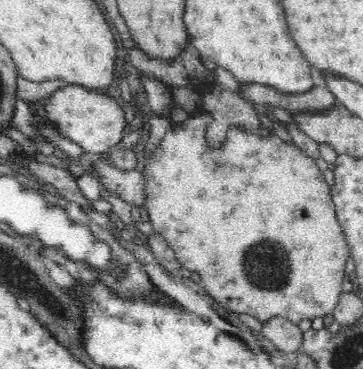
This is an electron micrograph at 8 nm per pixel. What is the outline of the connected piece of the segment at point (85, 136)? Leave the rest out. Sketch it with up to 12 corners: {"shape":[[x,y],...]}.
{"shape":[[66,84],[44,98],[57,132],[94,155],[117,148],[124,110]]}

